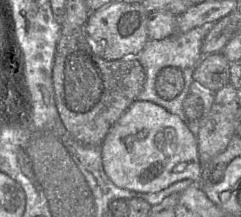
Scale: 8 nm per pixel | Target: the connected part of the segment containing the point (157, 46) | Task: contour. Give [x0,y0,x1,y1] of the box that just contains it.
[137,25,212,113]

